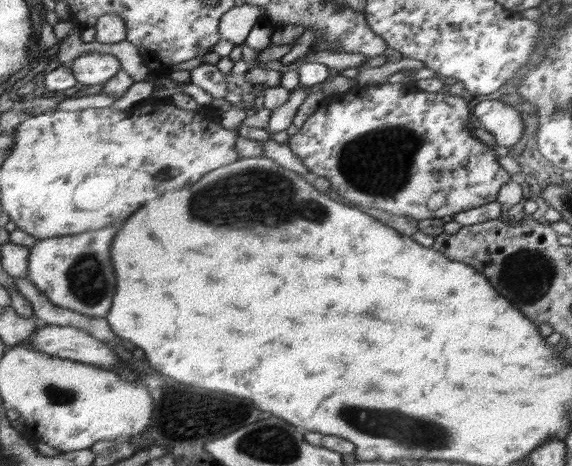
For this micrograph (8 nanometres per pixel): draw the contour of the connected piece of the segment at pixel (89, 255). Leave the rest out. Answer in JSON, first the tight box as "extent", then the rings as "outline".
{"extent":[26,227,116,319],"outline":[[[104,227],[98,231],[37,240],[30,249],[26,278],[52,304],[95,319],[106,318],[116,291],[116,275],[110,261],[110,245],[116,233],[116,227]]]}

